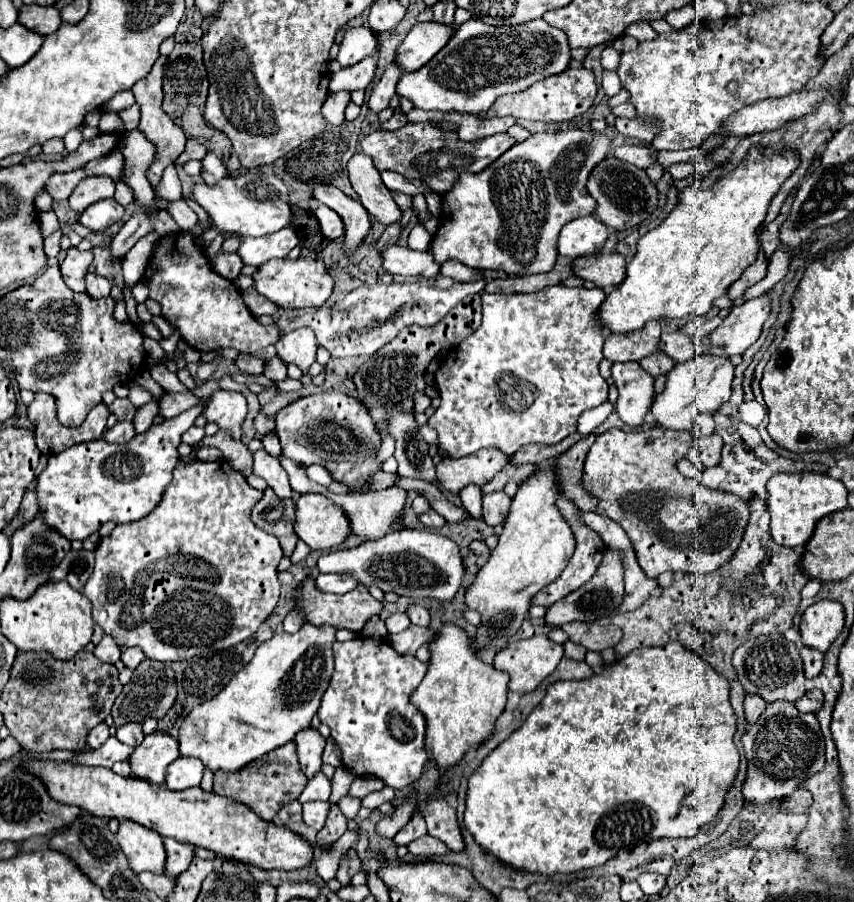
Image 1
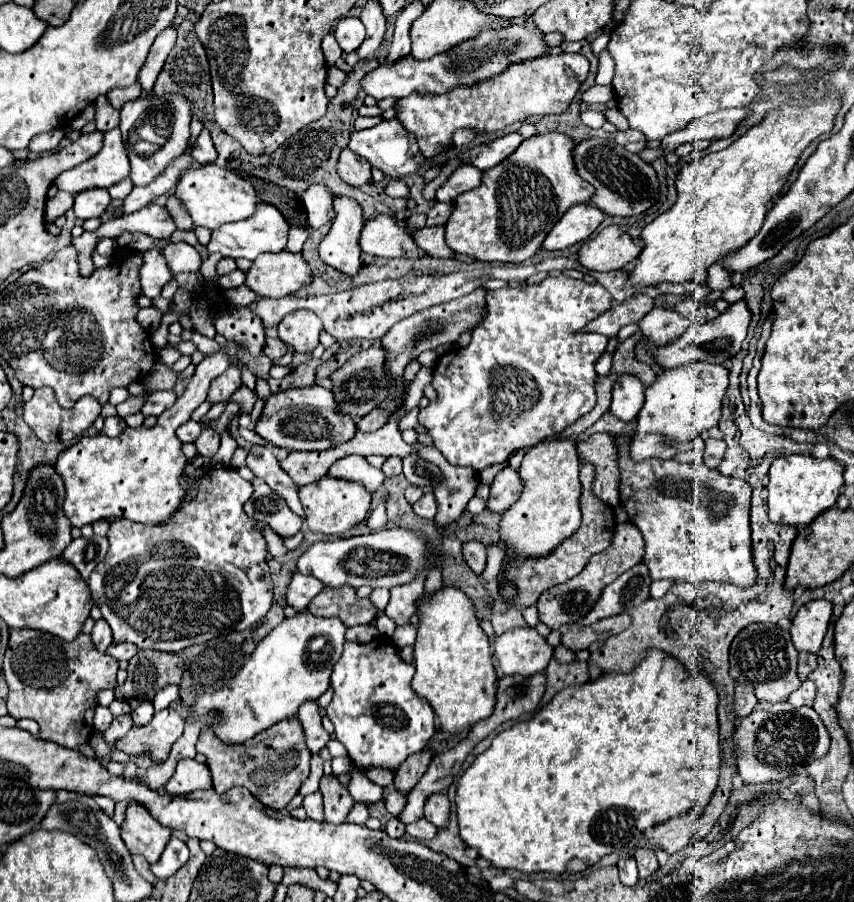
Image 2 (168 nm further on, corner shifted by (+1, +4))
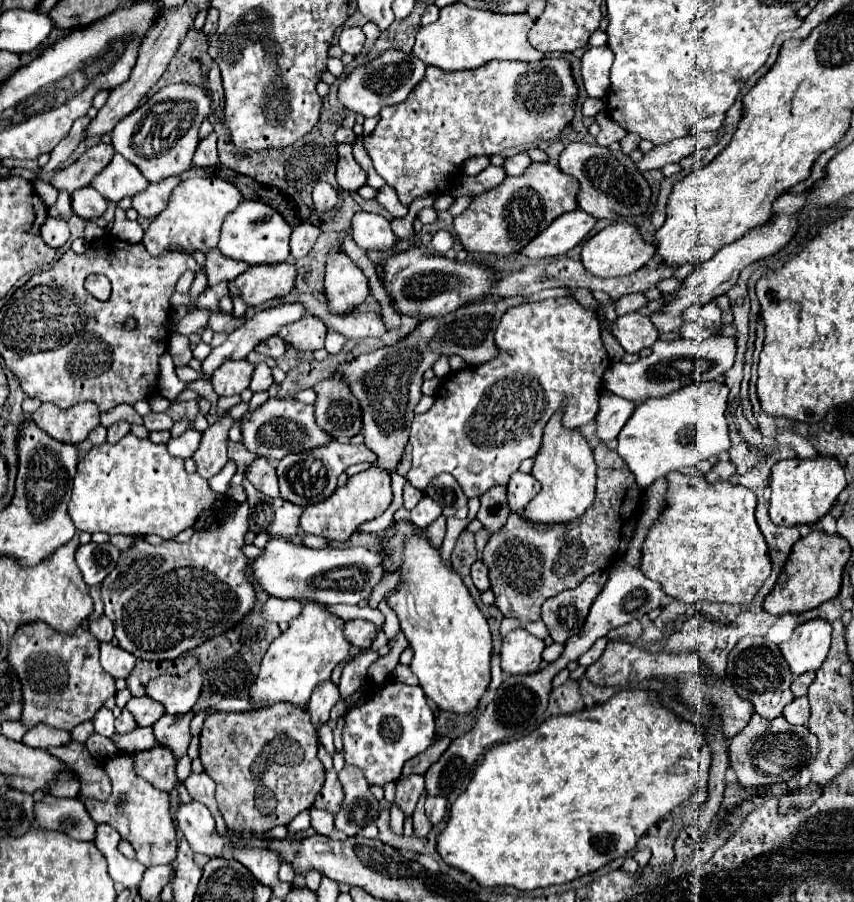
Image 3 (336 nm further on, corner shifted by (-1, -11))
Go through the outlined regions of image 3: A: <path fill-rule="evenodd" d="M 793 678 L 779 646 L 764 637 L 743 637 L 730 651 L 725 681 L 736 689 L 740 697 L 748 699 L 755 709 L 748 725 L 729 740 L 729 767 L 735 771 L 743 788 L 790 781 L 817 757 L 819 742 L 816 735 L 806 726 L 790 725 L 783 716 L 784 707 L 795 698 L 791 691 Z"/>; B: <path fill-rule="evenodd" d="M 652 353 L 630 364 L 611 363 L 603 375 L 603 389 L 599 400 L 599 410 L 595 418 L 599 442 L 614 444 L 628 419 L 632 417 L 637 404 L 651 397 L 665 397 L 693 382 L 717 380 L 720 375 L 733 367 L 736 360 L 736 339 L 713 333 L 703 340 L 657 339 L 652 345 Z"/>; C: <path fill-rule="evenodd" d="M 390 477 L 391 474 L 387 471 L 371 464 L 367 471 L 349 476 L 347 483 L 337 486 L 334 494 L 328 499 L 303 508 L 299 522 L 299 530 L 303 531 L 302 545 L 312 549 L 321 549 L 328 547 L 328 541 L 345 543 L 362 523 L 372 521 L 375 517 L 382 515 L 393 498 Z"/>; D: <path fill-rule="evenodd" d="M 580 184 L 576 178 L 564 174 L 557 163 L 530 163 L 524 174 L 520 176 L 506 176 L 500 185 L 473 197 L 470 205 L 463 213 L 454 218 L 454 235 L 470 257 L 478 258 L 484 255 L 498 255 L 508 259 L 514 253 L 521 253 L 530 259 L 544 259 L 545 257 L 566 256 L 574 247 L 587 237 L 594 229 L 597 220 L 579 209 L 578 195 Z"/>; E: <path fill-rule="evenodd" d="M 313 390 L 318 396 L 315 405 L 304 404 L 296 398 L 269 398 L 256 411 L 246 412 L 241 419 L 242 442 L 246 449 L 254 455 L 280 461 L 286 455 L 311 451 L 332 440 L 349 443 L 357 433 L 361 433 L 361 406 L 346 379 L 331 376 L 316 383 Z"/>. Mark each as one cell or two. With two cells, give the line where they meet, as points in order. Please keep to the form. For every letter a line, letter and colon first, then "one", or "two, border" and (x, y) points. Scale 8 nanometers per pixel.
A: two, border (755, 714), (760, 714), (769, 719), (782, 716)
B: two, border (604, 390), (607, 389), (613, 394), (628, 398), (636, 404)
C: two, border (303, 532), (307, 531), (314, 535), (323, 536), (328, 540)
D: two, border (578, 209), (560, 214), (541, 230), (521, 252)
E: two, border (315, 405), (315, 421), (333, 439)

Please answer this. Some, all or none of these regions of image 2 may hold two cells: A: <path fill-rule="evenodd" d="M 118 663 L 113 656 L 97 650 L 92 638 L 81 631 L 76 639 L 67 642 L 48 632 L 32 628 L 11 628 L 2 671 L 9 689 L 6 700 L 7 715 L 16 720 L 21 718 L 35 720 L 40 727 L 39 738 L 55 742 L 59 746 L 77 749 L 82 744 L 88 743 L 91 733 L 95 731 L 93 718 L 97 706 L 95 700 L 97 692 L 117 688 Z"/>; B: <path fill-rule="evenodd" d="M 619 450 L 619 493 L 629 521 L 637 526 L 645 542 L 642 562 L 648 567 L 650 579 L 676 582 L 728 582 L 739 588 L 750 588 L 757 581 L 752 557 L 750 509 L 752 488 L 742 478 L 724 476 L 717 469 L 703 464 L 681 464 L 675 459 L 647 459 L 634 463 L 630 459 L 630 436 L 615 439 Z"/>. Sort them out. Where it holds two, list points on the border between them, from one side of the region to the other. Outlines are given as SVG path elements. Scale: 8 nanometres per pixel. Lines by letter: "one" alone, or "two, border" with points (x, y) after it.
A: one
B: one

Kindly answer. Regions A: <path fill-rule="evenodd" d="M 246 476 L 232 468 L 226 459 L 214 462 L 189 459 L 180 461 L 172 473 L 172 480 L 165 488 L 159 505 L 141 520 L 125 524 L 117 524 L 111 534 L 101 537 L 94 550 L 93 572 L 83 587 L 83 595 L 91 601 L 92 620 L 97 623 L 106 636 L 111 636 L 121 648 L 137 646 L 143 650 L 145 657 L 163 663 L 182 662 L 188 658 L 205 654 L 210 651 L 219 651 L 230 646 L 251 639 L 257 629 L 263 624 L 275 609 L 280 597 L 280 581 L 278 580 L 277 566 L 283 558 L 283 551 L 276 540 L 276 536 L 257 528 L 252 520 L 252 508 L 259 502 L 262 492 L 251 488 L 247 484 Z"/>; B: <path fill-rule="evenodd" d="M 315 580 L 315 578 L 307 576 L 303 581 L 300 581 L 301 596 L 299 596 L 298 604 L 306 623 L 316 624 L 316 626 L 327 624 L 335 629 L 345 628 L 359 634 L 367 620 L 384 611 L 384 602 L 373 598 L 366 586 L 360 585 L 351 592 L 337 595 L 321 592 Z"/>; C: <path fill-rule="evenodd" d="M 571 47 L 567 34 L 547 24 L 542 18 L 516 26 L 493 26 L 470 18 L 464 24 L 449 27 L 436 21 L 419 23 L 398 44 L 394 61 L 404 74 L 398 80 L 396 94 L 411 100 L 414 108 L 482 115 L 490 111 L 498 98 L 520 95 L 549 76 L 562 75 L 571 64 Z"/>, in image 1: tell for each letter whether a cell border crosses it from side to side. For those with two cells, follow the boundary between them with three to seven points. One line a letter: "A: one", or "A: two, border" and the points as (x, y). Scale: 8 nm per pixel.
A: one
B: one
C: two, border (455, 27), (446, 44), (427, 63), (415, 71), (404, 72)

